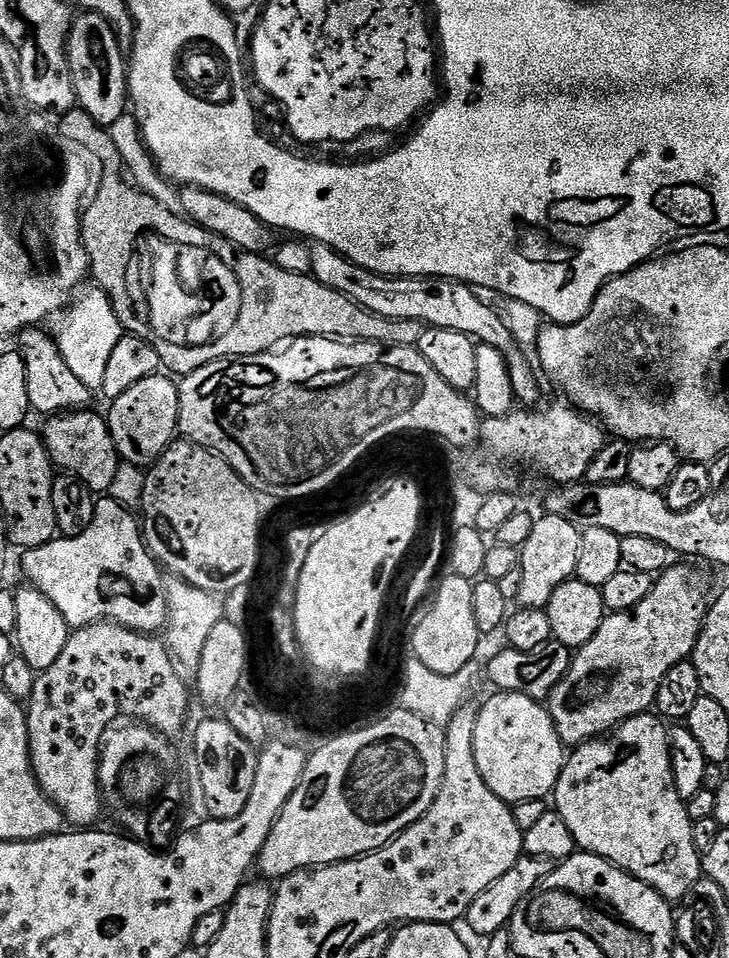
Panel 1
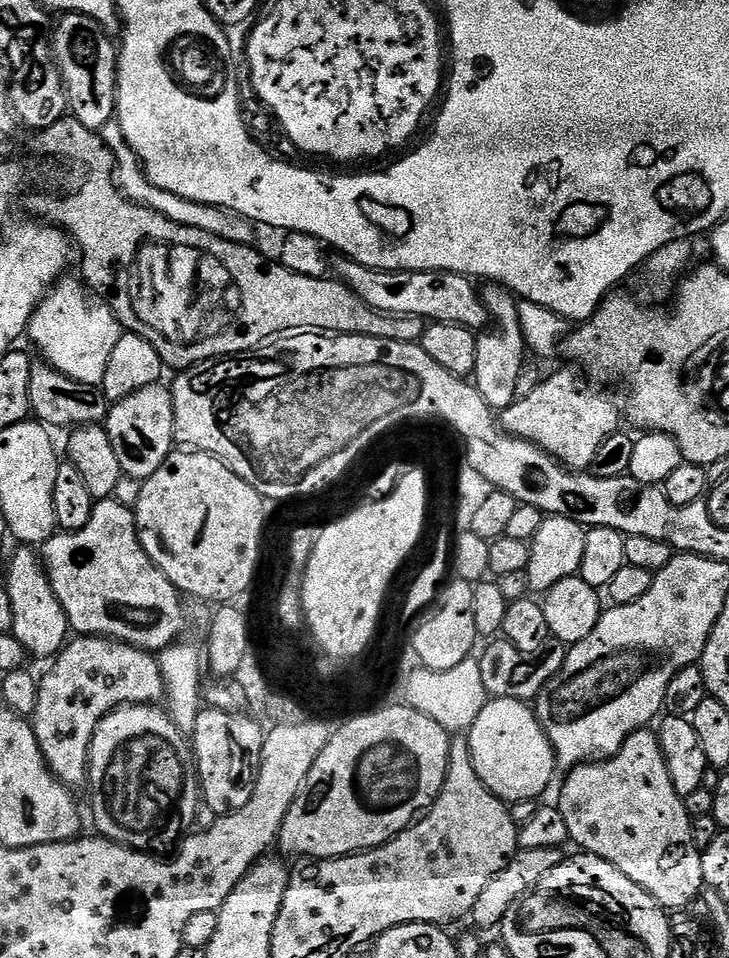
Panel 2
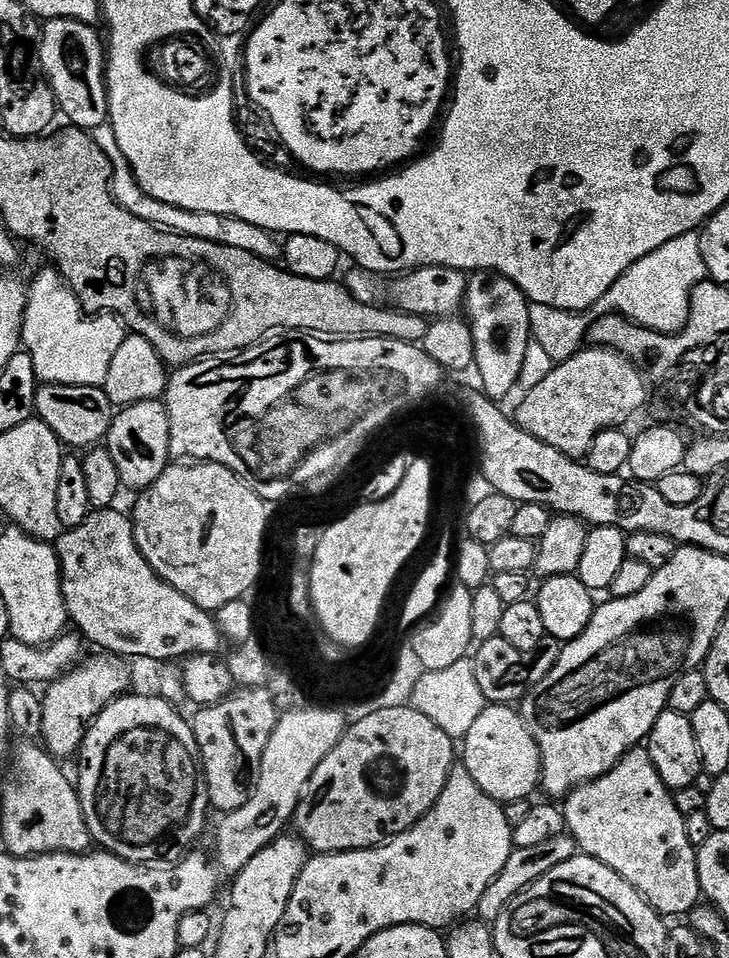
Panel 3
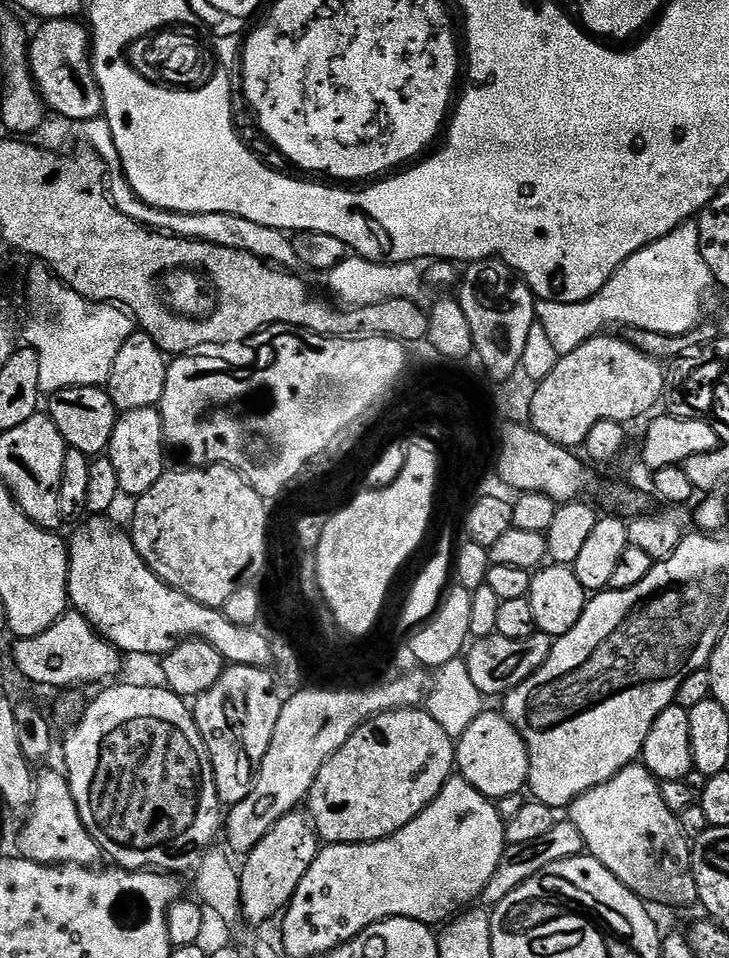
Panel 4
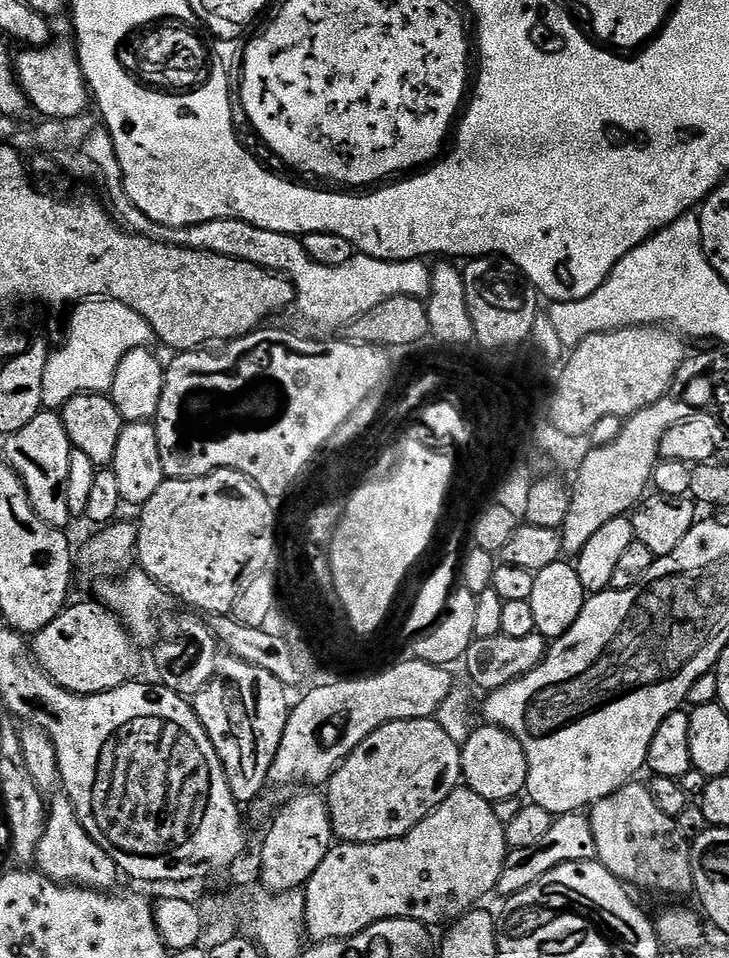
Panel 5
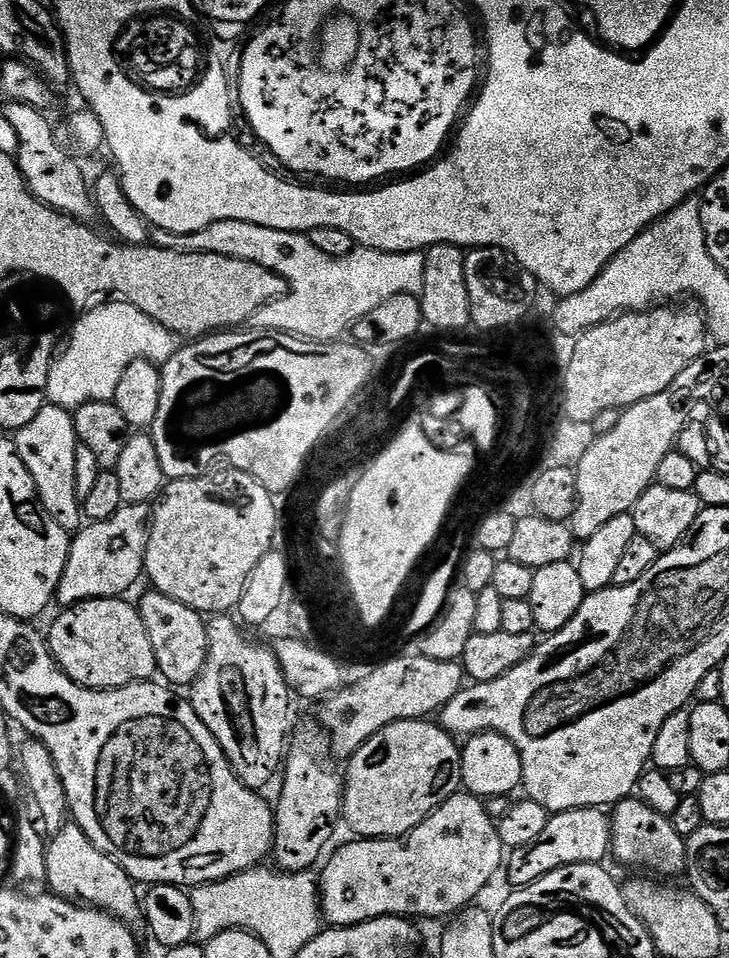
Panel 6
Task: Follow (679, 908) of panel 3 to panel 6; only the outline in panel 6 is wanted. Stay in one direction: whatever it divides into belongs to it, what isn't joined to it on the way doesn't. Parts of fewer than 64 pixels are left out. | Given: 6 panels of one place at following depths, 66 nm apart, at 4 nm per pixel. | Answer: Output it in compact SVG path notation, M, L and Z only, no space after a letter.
M629 798L615 805L611 813L613 857L617 856L624 864L632 868L645 868L645 873L656 878L685 875L688 867L688 845L685 837L674 830L671 819L646 806L639 798Z

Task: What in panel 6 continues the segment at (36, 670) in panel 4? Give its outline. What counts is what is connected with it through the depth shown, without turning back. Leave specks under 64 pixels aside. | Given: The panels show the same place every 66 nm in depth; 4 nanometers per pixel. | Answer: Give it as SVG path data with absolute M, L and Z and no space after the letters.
M109 598L106 600L84 600L80 604L73 604L65 607L64 612L49 628L46 628L46 639L48 649L52 651L52 656L56 659L56 664L64 671L75 684L81 684L83 688L95 688L97 690L111 690L114 688L125 688L128 684L137 682L148 682L157 675L156 663L154 662L154 646L150 646L150 634L146 634L146 626L140 617L140 609L135 603L127 604L124 598Z

